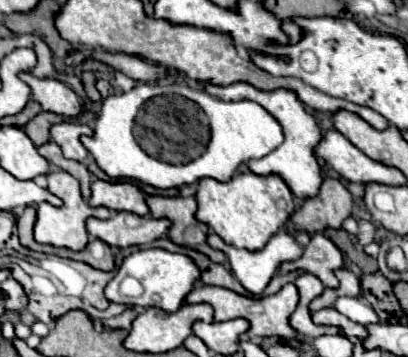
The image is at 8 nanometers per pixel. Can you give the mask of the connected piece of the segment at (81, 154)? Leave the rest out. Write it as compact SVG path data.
M72 121L54 125L50 129L52 141L60 145L66 159L74 159L74 161L84 161L84 157L88 155L86 147L80 143L80 137L92 135L92 133L94 131L88 125L80 125L80 123L72 123Z

